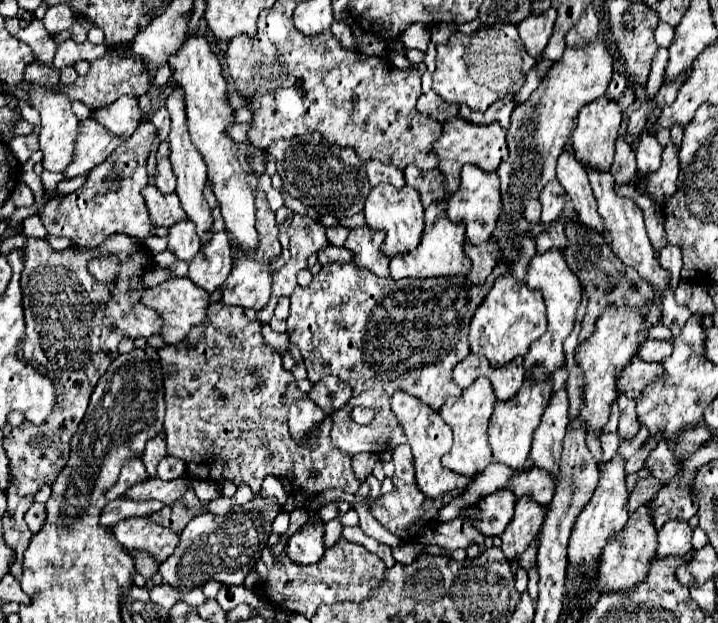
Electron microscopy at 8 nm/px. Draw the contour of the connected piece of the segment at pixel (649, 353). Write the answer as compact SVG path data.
M647 340L647 344L643 344L643 348L639 350L637 356L641 360L661 362L669 354L671 354L671 342L665 342L665 340Z

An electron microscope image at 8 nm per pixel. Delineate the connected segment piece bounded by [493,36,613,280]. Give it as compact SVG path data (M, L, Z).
M597 36L583 48L567 48L561 60L551 66L539 88L523 104L519 104L511 116L511 128L507 130L509 158L497 168L497 174L501 178L503 212L493 232L493 238L499 240L501 260L513 262L511 274L517 280L525 280L527 264L537 252L535 238L529 232L527 220L523 220L521 216L521 208L527 198L537 198L539 190L543 190L547 182L555 180L557 158L571 138L577 112L585 104L605 94L611 76L613 58L605 46L603 36Z

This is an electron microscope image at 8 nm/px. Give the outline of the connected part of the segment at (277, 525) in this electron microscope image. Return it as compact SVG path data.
M281 511L277 518L273 521L273 524L271 525L271 532L278 532L280 531L280 535L284 534L290 524L290 514L286 511Z

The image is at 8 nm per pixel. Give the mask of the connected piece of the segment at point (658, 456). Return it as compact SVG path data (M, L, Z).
M659 442L659 446L651 452L651 456L645 462L645 468L651 470L651 474L661 482L667 484L667 480L671 480L671 476L675 476L675 472L679 472L679 464L673 462L671 458L671 450L667 446L667 442Z

